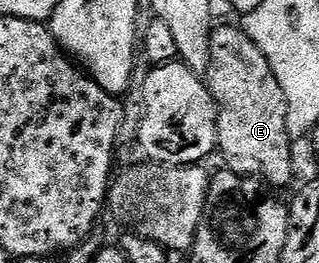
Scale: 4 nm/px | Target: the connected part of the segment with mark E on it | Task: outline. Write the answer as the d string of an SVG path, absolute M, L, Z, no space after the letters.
M226 24L223 28L215 27L210 34L210 65L204 77L206 88L212 94L214 105L218 107L218 147L226 159L225 167L240 176L257 176L265 180L271 189L286 188L294 180L294 148L288 130L288 106L284 98L284 90L280 90L280 82L276 82L276 74L272 74L272 66L268 66L268 58L248 38L245 27Z

